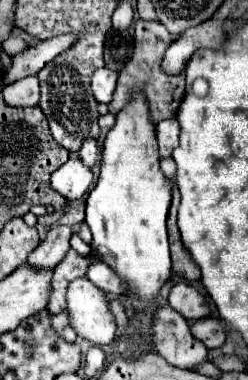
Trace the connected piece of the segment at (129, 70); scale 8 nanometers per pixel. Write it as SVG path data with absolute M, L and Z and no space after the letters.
M138 20L136 22L134 54L132 54L130 62L124 66L124 70L120 72L118 86L114 90L114 98L108 104L108 112L110 114L118 114L118 110L122 110L128 104L130 94L134 92L134 88L140 88L146 94L146 98L148 98L154 122L160 122L164 118L174 118L176 116L176 110L178 110L178 106L180 106L180 102L184 98L184 74L168 76L160 68L162 56L164 56L166 48L172 44L172 40L174 40L174 36L158 20L154 20L154 22Z

